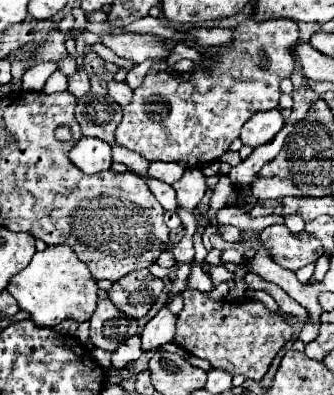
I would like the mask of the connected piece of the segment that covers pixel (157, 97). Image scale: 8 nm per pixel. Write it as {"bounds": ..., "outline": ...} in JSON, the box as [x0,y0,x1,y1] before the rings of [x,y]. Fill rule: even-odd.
{"bounds":[115,17,299,167],"outline":[[[247,17],[243,23],[231,29],[233,45],[211,47],[217,55],[201,55],[203,67],[195,63],[193,71],[177,73],[177,71],[159,71],[155,75],[147,75],[143,83],[133,91],[133,101],[123,109],[123,119],[115,131],[115,139],[119,145],[137,151],[147,161],[173,161],[183,167],[203,167],[205,163],[217,161],[231,145],[233,139],[239,137],[239,131],[247,119],[251,119],[257,111],[269,111],[279,105],[281,97],[281,81],[291,77],[295,67],[293,45],[299,41],[299,27],[293,19],[263,19],[255,21]]]}

